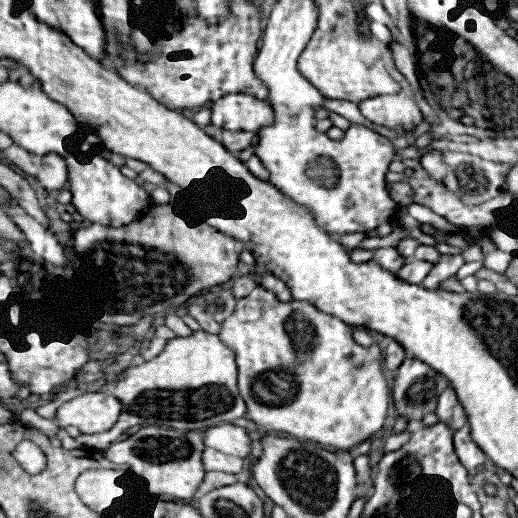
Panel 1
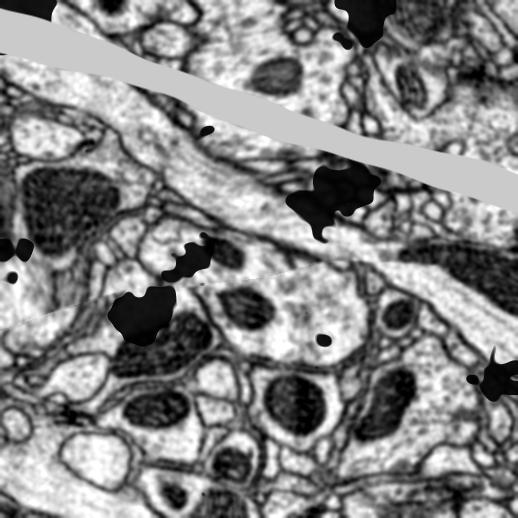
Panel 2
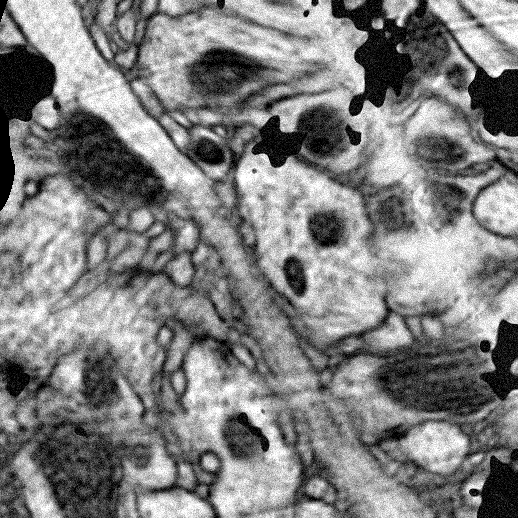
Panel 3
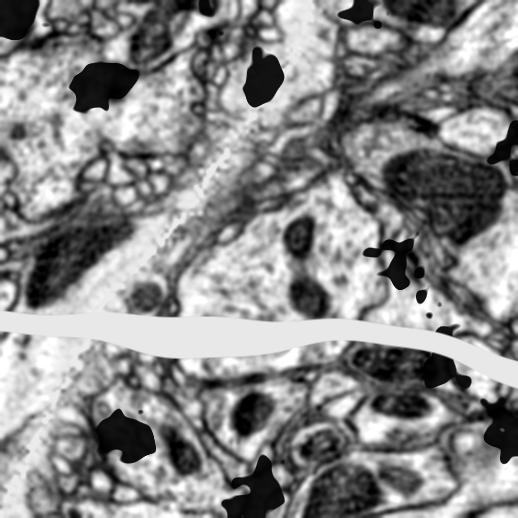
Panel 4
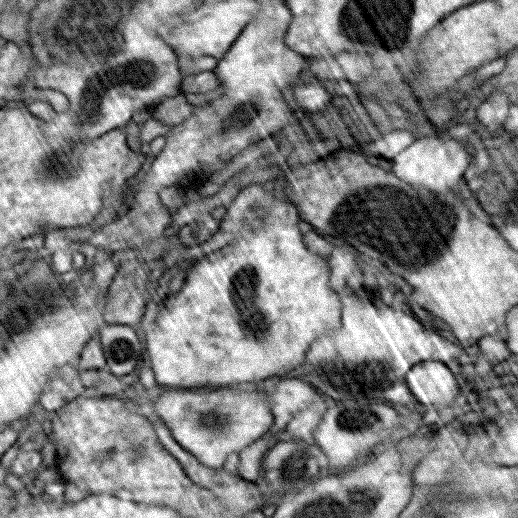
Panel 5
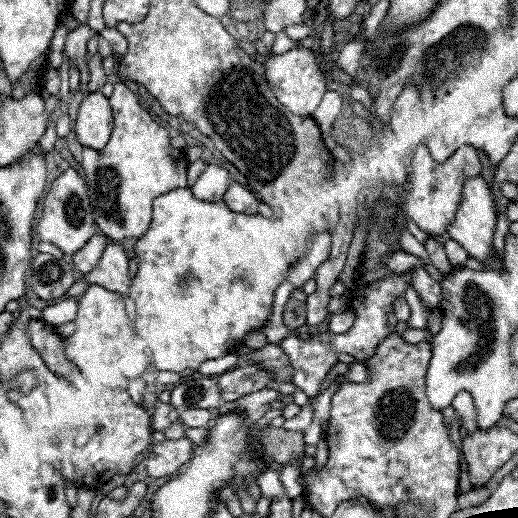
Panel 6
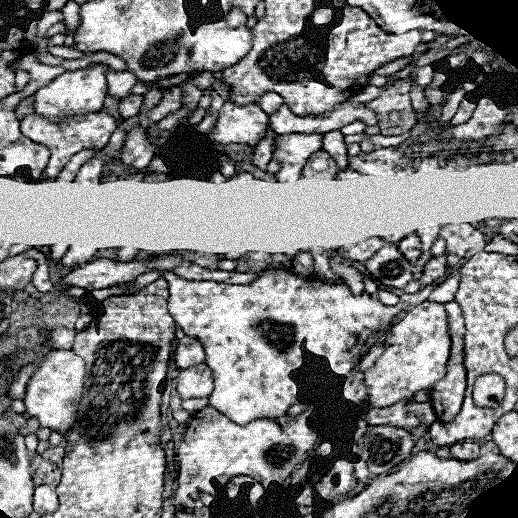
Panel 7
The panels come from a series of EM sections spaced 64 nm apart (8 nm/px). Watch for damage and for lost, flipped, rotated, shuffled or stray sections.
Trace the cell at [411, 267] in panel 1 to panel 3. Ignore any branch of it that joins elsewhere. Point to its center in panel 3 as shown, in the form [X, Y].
[203, 251]

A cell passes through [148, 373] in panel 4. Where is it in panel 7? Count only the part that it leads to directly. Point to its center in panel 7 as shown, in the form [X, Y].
[435, 270]

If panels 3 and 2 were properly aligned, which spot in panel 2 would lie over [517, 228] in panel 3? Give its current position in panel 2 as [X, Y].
[67, 367]

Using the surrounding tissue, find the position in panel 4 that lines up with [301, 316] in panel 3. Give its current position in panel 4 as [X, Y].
[316, 196]

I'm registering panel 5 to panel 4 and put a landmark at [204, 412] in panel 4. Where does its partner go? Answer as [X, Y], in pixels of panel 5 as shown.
[166, 412]

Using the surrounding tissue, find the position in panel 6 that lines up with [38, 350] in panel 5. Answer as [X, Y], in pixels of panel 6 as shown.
[209, 461]

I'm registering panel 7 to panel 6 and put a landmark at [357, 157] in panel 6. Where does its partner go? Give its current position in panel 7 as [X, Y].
[78, 284]

